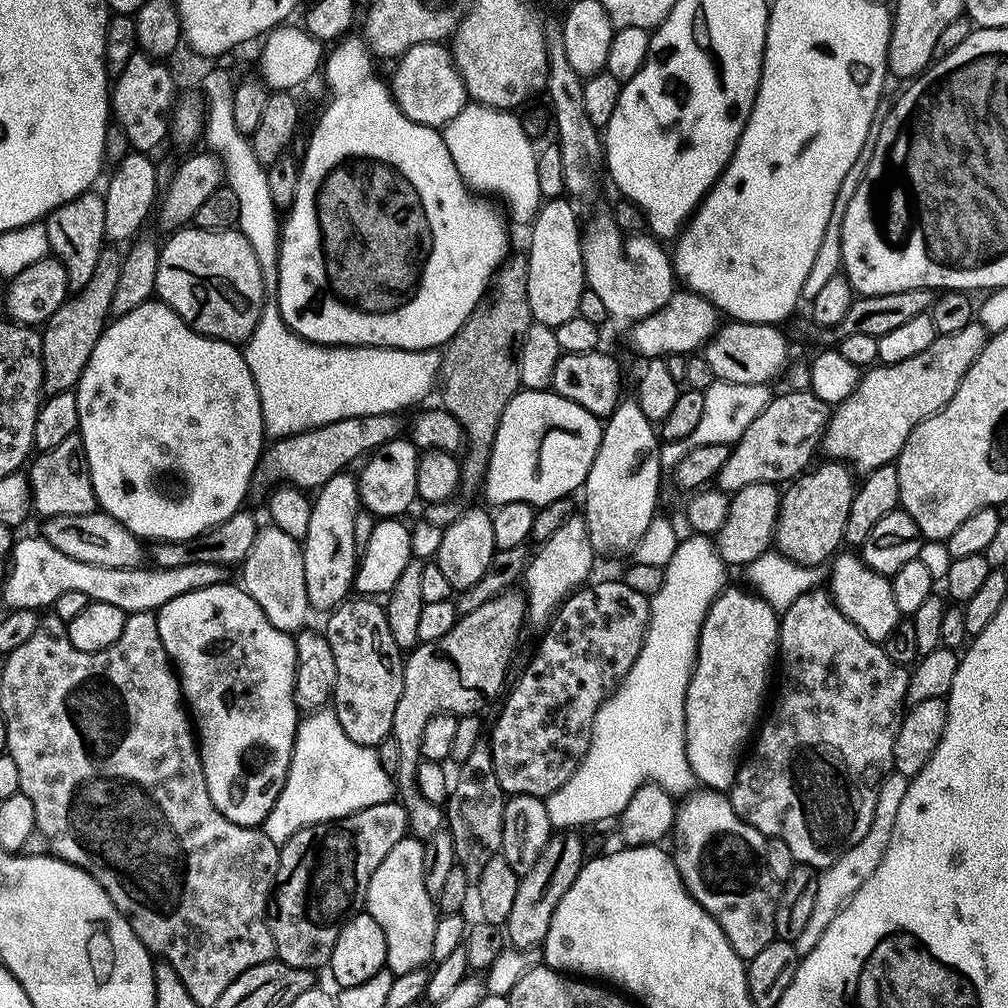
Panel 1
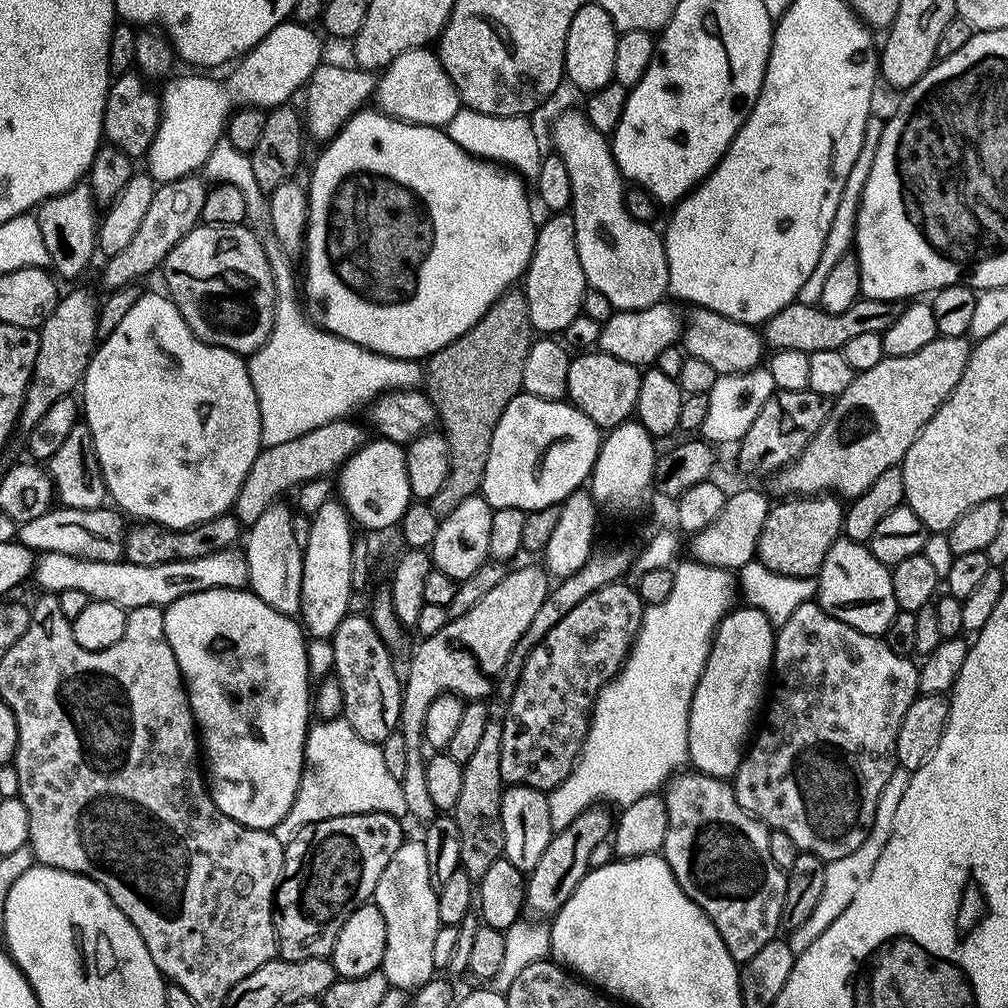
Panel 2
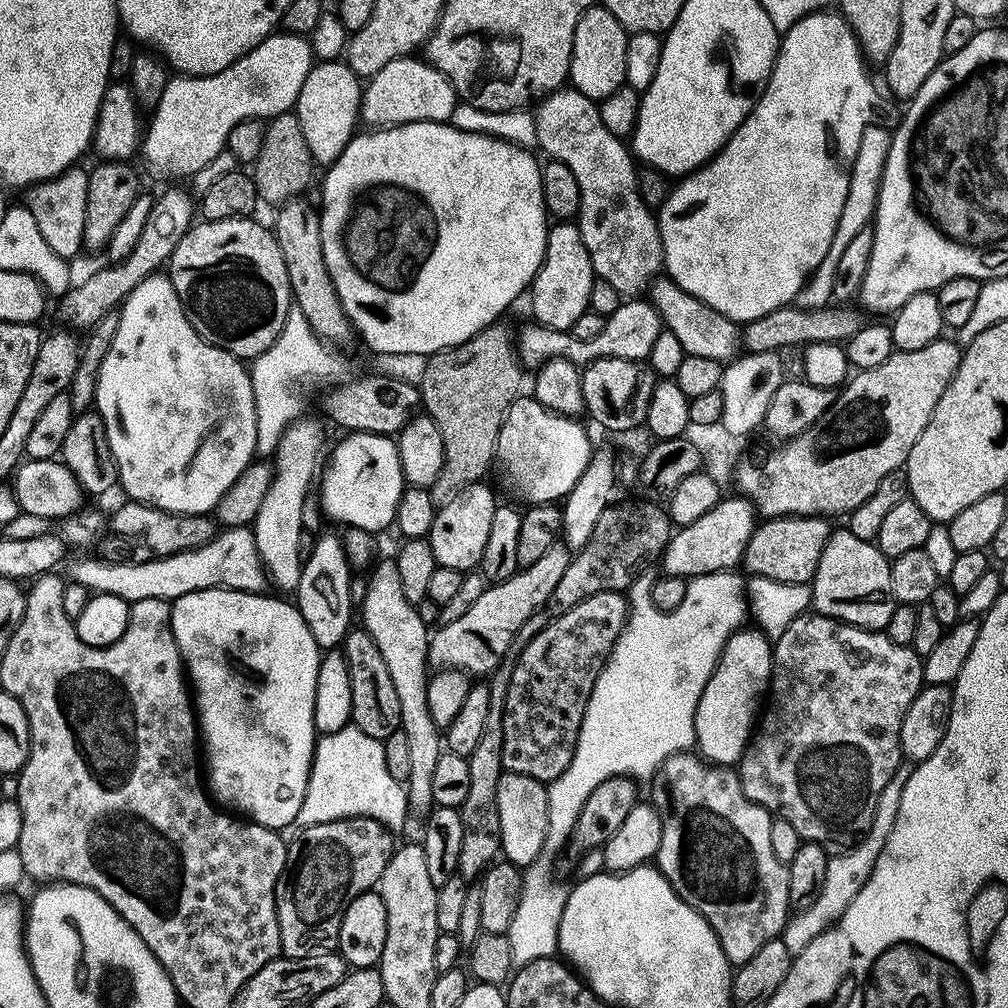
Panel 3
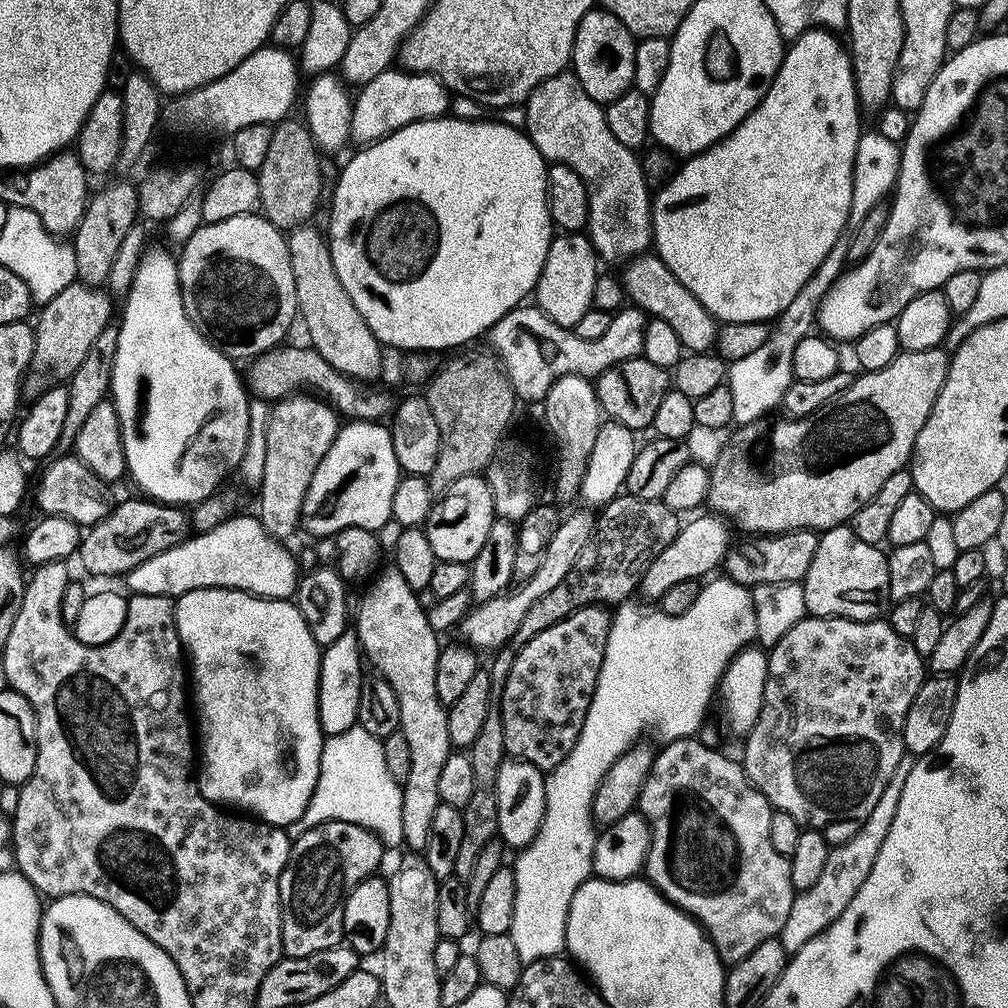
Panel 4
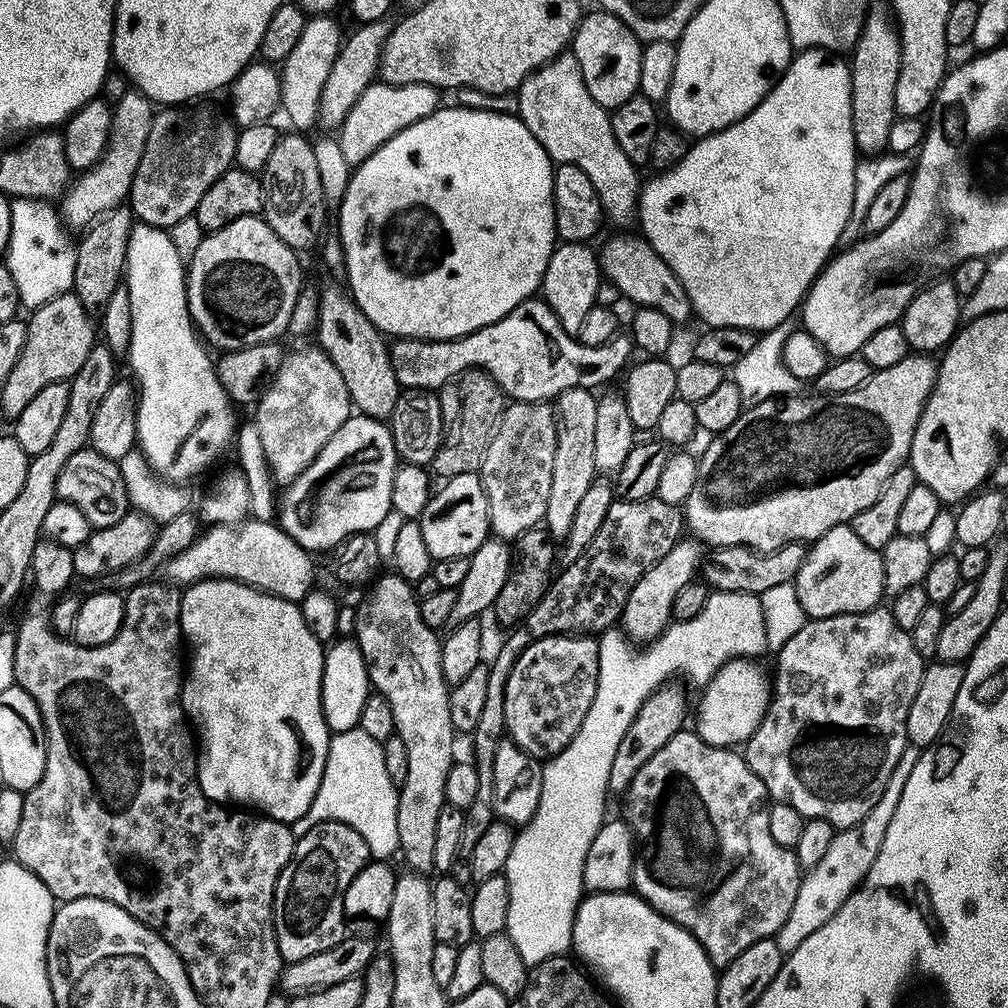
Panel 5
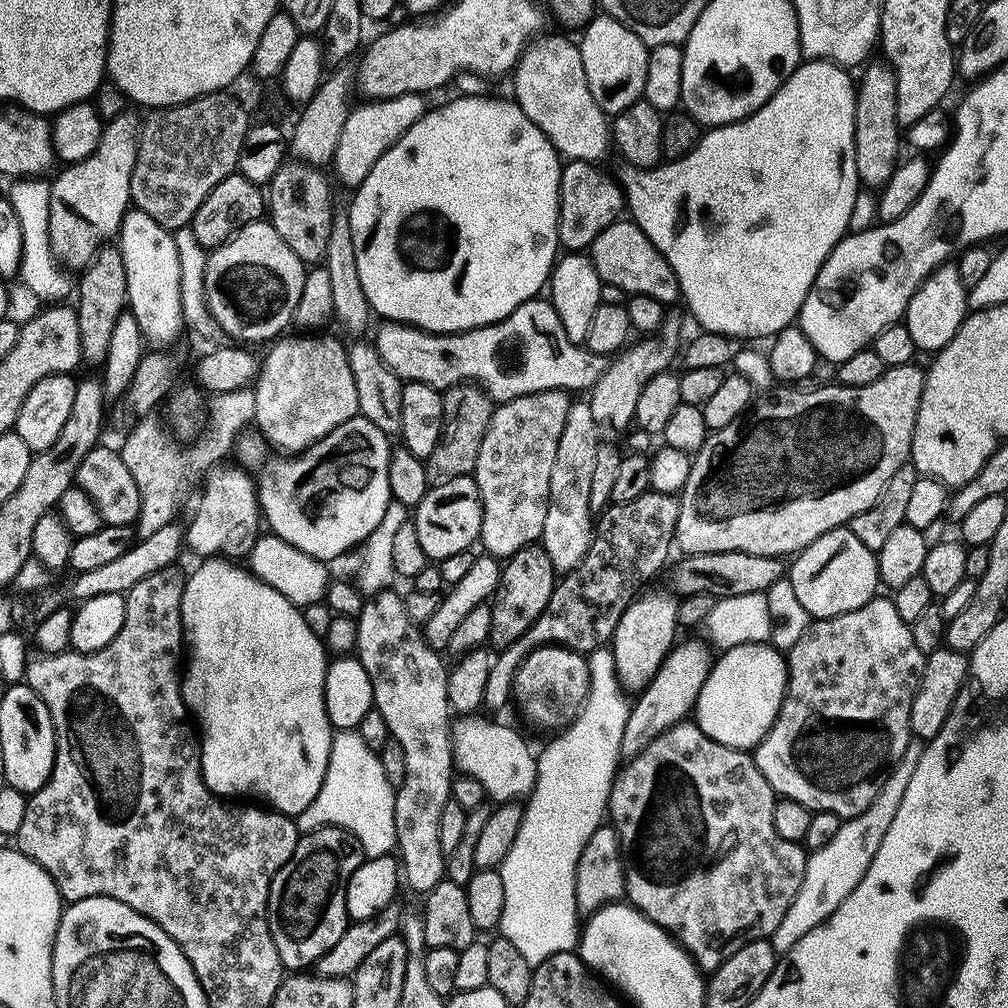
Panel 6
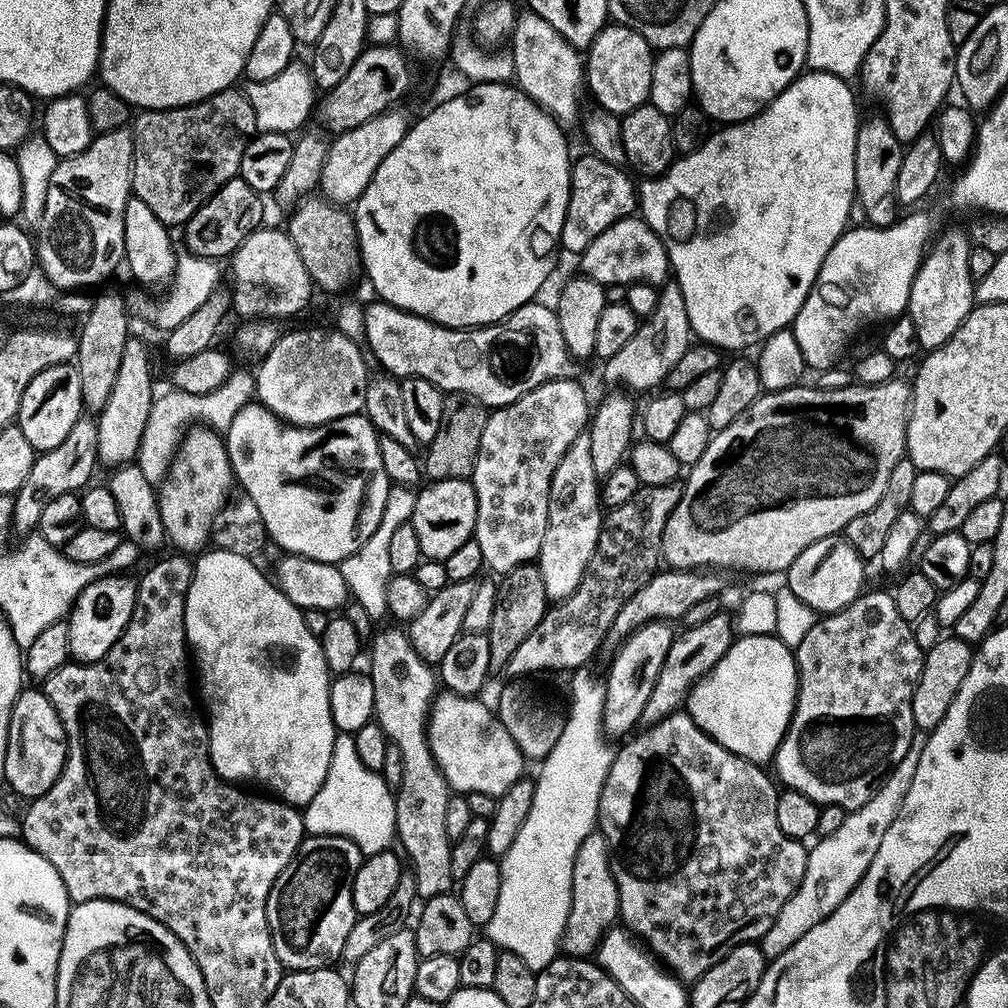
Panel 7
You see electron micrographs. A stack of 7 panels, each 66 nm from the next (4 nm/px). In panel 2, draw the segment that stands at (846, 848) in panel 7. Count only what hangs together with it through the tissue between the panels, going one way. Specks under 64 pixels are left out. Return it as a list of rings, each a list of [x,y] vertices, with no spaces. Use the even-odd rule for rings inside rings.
[[[898,766],[894,769],[890,774],[890,782],[886,782],[882,795],[878,798],[878,810],[874,810],[874,822],[870,826],[870,834],[866,834],[866,842],[862,842],[858,850],[846,854],[846,858],[825,863],[825,878],[818,906],[811,911],[810,918],[802,923],[802,926],[792,930],[787,937],[790,950],[794,950],[796,957],[802,954],[802,950],[806,950],[806,946],[810,946],[810,942],[815,942],[818,934],[826,931],[826,926],[830,926],[830,922],[834,922],[834,918],[838,918],[838,914],[842,914],[842,910],[850,906],[850,902],[854,902],[854,894],[858,894],[859,888],[866,883],[866,878],[870,878],[874,865],[878,863],[878,858],[882,854],[882,846],[890,842],[890,830],[894,830],[894,814],[898,811],[898,802],[902,802],[902,794],[906,794],[906,786],[911,777],[912,772],[907,768]]]

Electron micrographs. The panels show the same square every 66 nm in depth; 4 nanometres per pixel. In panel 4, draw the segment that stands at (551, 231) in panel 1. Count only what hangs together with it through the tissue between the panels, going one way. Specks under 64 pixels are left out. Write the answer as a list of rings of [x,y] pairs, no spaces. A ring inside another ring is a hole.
[[[584,232],[553,235],[542,274],[534,289],[535,307],[541,308],[558,326],[575,329],[578,318],[594,306],[598,257],[592,241]]]

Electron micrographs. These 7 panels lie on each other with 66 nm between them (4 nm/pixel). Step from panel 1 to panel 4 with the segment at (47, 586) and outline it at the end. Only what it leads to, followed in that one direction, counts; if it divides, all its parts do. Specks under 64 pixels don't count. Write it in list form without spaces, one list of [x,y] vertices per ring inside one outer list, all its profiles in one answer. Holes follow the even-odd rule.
[[[233,514],[210,530],[189,535],[173,548],[162,550],[162,554],[154,554],[154,558],[142,562],[142,566],[134,566],[134,570],[126,573],[127,591],[132,594],[162,594],[179,598],[182,594],[203,588],[233,588],[239,592],[249,592],[251,596],[264,596],[268,600],[292,600],[297,595],[297,585],[302,579],[302,571],[293,549],[283,548],[279,539],[269,535],[259,515],[240,515]]]

